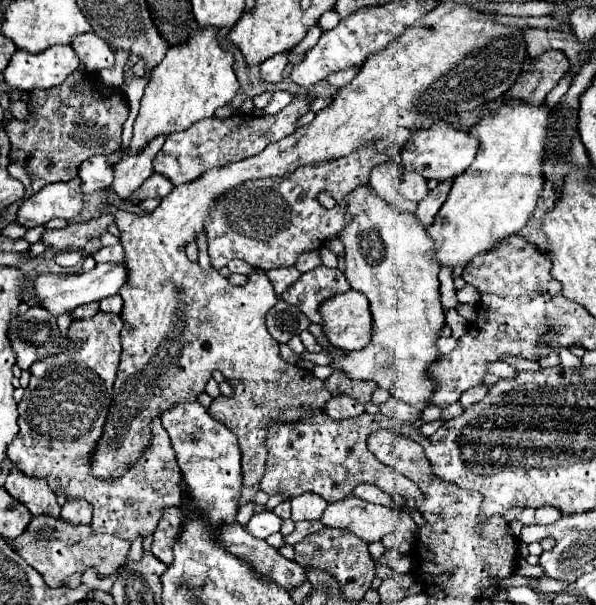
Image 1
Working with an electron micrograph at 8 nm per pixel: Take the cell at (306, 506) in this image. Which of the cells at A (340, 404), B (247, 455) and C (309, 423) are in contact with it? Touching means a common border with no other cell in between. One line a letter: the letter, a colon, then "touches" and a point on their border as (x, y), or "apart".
A: apart
B: apart
C: touches (313, 492)

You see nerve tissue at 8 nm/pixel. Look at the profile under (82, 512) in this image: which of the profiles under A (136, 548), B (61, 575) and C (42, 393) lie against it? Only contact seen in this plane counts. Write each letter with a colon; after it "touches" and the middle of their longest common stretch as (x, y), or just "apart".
A: apart
B: touches (72, 522)
C: touches (88, 501)

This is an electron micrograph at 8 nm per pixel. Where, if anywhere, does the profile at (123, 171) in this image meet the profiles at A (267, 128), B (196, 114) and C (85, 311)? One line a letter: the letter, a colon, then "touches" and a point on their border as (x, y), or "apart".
A: touches (157, 153)
B: touches (145, 145)
C: apart

